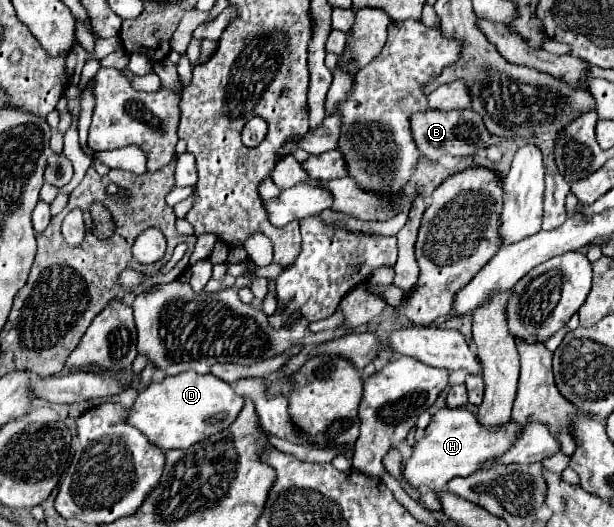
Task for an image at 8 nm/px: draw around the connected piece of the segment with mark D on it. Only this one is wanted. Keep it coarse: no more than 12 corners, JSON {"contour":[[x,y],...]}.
{"contour":[[214,374],[146,386],[126,422],[160,450],[188,448],[244,406]]}

